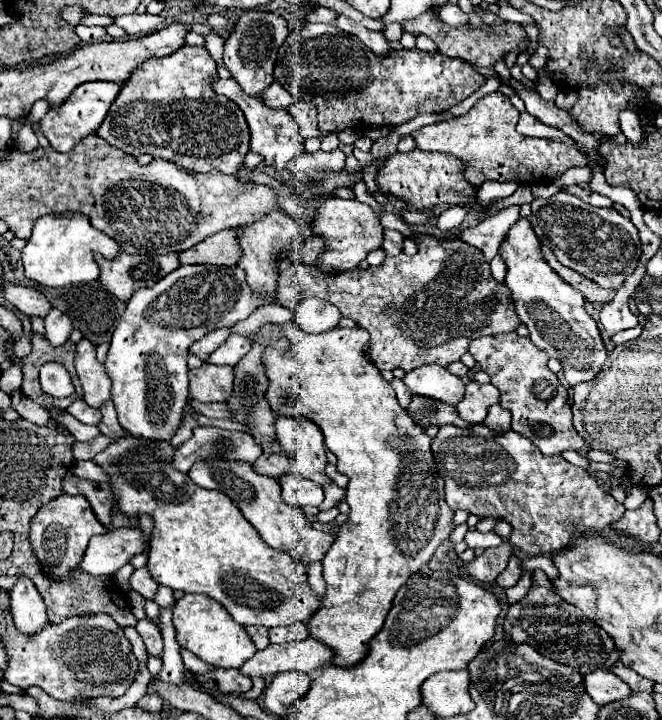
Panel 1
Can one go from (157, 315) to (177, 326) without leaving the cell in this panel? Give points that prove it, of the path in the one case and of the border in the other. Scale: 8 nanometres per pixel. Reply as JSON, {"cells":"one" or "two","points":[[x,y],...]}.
{"cells":"one","points":[[168,318]]}

